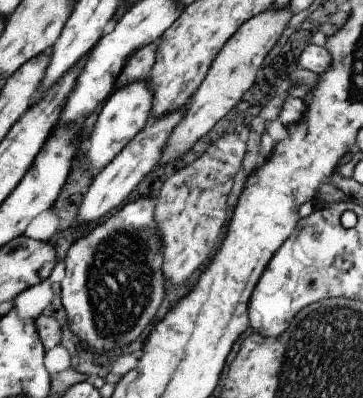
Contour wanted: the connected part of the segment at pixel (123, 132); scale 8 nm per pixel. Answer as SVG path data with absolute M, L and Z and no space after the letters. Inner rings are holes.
M146 80L118 86L107 96L97 110L98 115L92 132L84 143L84 158L86 158L86 167L89 168L89 171L98 172L103 166L106 166L150 120L152 99L153 92L149 91Z

